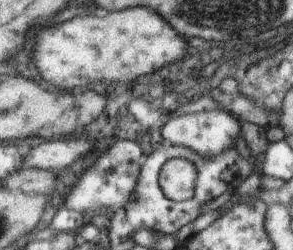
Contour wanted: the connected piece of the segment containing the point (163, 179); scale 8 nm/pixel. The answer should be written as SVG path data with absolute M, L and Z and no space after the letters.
M173 158L163 164L158 182L170 200L182 202L192 198L197 174L193 162Z

